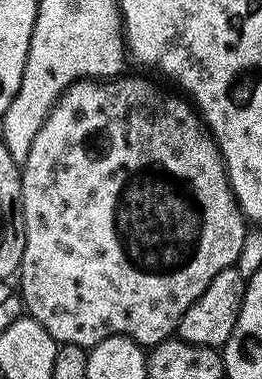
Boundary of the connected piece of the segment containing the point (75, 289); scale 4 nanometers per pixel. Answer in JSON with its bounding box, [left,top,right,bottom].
[18,75,246,349]

